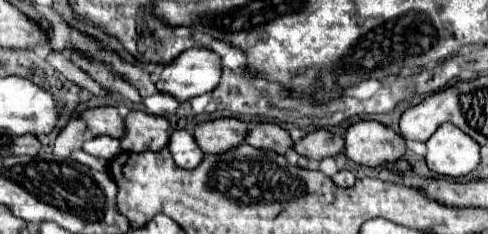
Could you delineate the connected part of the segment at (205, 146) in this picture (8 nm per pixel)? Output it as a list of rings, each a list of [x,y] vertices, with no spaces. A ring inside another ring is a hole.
[[[215,118],[199,122],[193,130],[193,138],[203,152],[225,152],[235,144],[241,144],[249,124],[237,118]]]

